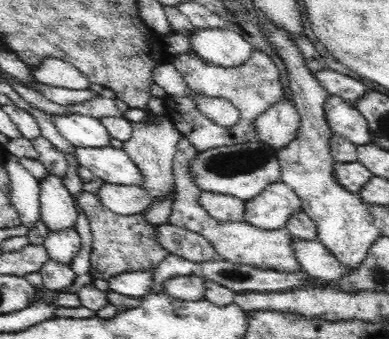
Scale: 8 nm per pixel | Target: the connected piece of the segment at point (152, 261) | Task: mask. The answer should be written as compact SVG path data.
M85 190L80 191L78 195L74 195L75 204L86 215L92 234L89 273L93 275L93 279L107 280L121 273L156 269L161 261L170 254L158 243L158 225L150 223L145 214L124 216L114 213L108 209L106 204L100 201L100 198L99 194Z

